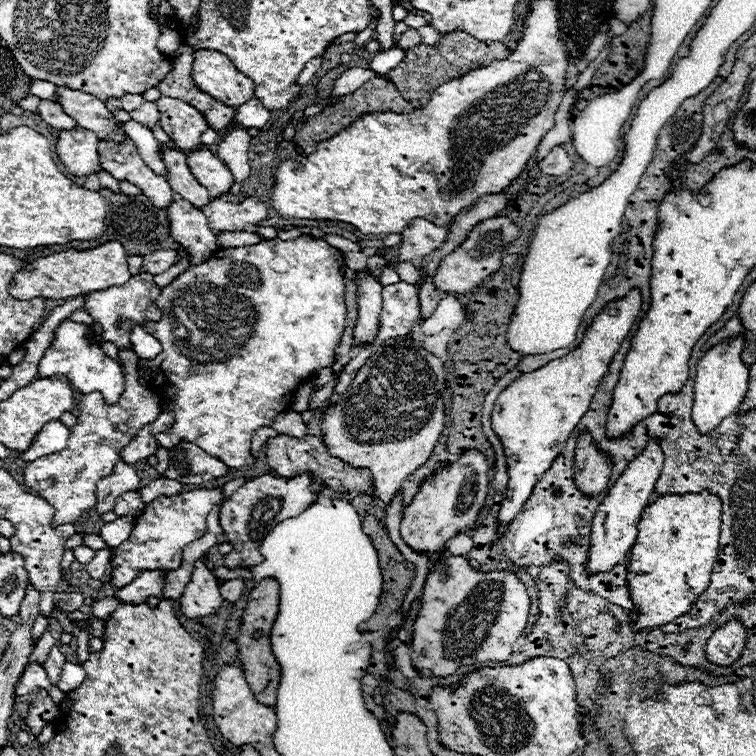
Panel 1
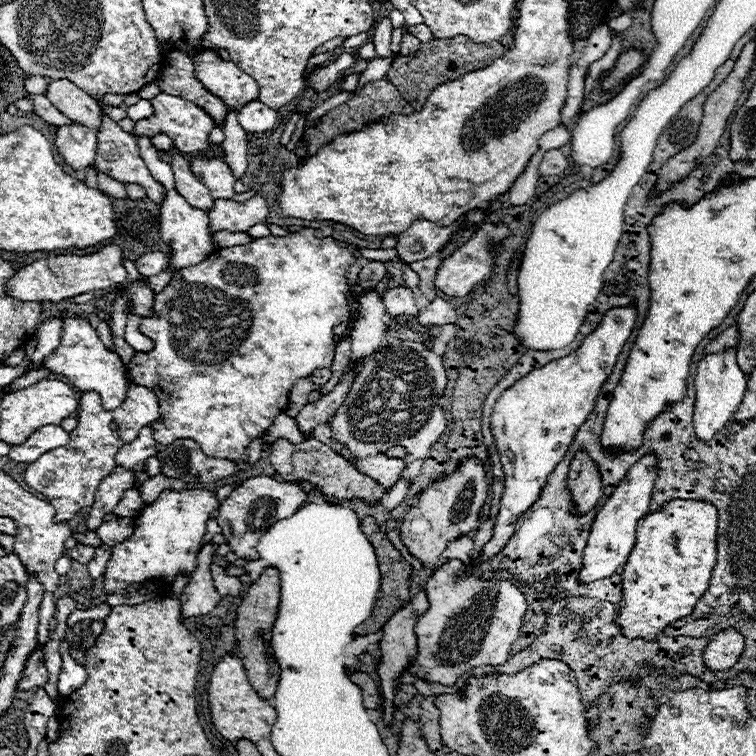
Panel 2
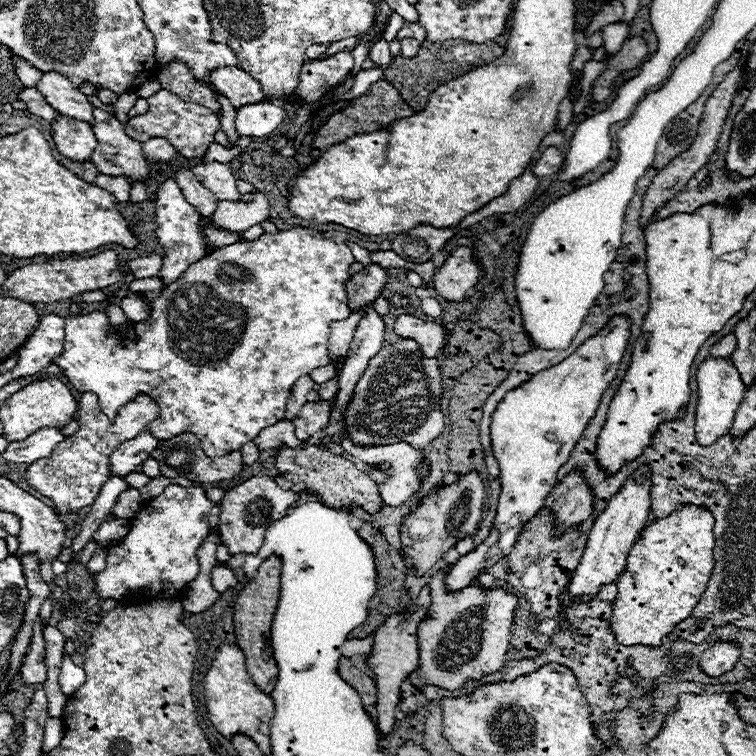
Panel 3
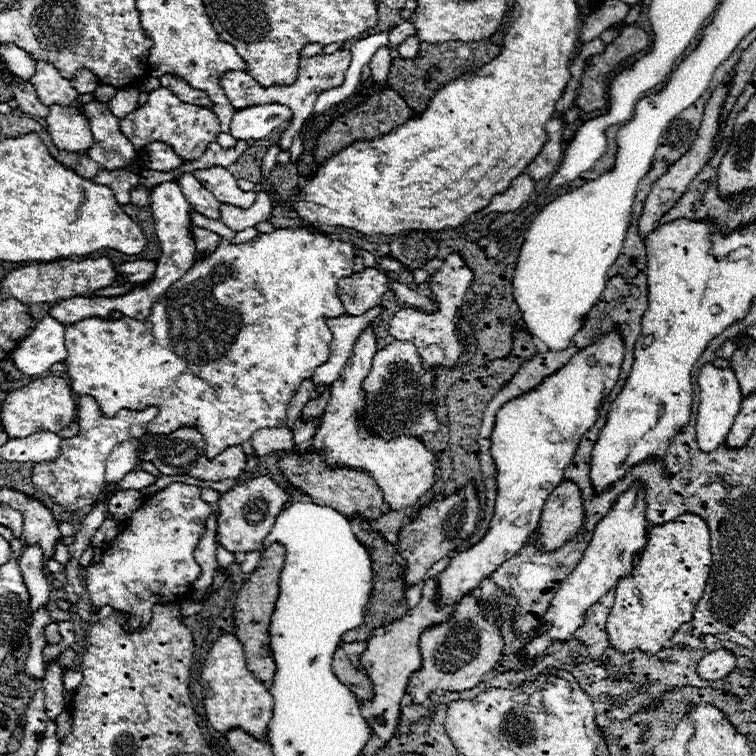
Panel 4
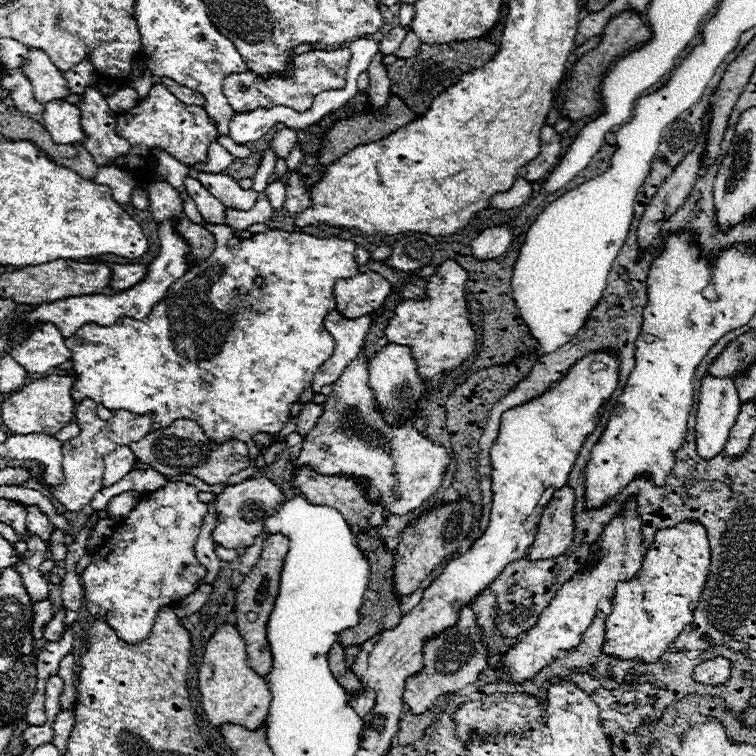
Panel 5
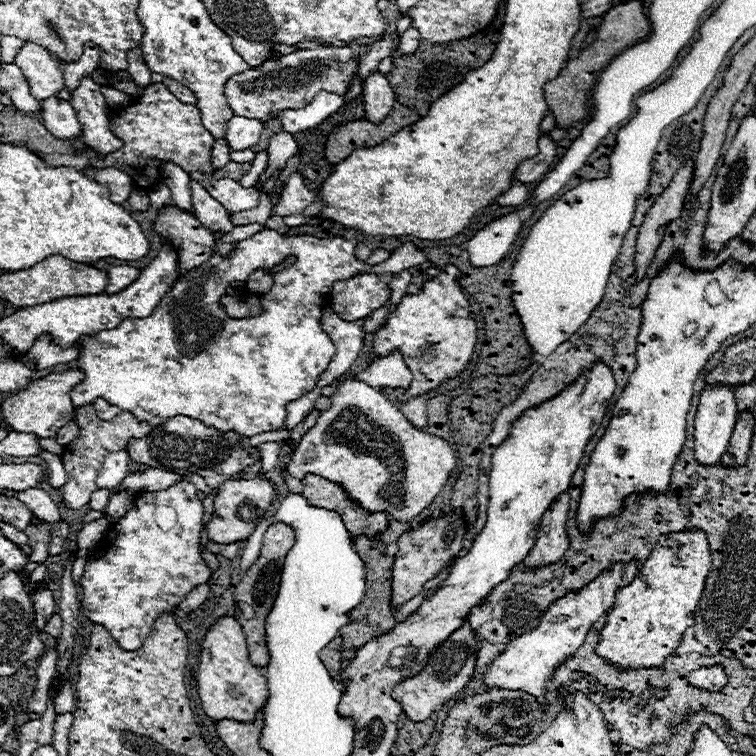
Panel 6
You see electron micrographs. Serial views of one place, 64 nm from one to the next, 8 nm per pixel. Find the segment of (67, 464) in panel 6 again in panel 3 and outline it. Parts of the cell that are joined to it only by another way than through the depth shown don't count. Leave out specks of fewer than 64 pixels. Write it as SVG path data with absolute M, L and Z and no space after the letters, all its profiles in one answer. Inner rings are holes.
M84 392L78 402L78 432L68 436L58 450L50 458L42 458L28 466L28 484L34 486L40 494L50 498L58 510L58 514L76 512L84 506L92 506L100 488L108 480L108 458L116 450L118 444L136 438L142 434L154 418L158 418L160 410L152 398L138 396L134 402L122 406L116 418L108 418L100 412L98 398L90 392Z

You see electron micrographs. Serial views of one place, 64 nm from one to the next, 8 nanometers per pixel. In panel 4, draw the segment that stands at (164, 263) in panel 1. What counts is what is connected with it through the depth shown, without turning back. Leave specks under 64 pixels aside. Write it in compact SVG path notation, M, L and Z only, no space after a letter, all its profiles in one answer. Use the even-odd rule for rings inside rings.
M136 260L136 262L126 262L116 266L116 272L128 284L142 284L144 280L152 278L154 268L156 268L154 260Z

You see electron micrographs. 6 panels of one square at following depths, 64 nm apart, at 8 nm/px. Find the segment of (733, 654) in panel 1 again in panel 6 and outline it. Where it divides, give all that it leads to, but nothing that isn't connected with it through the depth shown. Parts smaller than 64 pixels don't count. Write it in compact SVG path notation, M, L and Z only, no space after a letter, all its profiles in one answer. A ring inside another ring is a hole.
M710 666L710 668L700 668L694 670L690 676L690 686L700 688L700 690L708 690L708 692L718 692L726 686L728 676L724 674L722 666Z

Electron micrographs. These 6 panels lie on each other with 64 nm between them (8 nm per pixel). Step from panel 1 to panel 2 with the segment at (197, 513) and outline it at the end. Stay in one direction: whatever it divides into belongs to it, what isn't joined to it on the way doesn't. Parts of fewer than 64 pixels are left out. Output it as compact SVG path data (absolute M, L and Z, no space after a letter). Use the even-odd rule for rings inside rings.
M164 490L152 504L148 504L140 516L136 518L134 524L134 534L124 540L122 544L112 546L112 556L106 564L106 572L104 572L104 590L106 594L116 594L126 590L132 584L142 584L142 582L162 582L160 588L168 590L172 586L172 582L176 580L178 574L184 576L192 576L192 572L198 566L198 550L202 544L202 538L206 534L206 522L212 510L216 510L220 506L220 502L216 500L214 492L210 490Z

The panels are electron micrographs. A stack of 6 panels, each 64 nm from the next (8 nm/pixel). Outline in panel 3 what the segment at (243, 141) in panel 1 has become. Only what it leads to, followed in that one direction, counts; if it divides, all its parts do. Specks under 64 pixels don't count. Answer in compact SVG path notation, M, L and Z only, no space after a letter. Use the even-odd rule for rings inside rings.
M212 90L214 92L214 96L218 98L218 104L220 104L220 130L222 132L226 132L228 134L228 138L232 140L232 144L228 146L228 148L232 148L236 142L238 142L238 134L236 134L236 130L234 130L234 120L236 120L236 108L228 102L228 98L226 96L222 96L222 94L218 94L216 90Z

